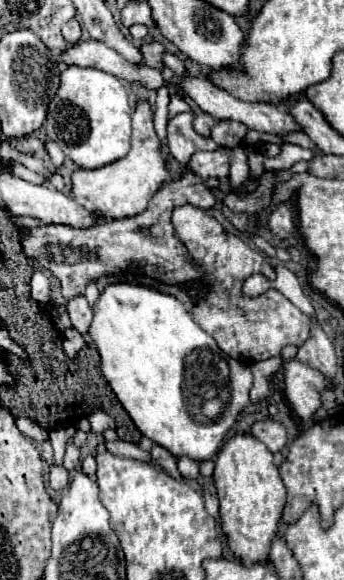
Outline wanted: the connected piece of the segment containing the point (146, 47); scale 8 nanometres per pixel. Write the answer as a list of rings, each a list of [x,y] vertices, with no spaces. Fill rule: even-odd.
[[[156,40],[144,42],[144,44],[140,46],[140,50],[142,50],[144,60],[146,60],[146,64],[148,64],[150,68],[156,68],[156,70],[162,70],[162,68],[164,68],[162,56],[166,54],[166,46],[164,46],[162,42],[156,42]]]

